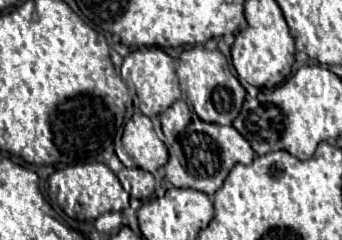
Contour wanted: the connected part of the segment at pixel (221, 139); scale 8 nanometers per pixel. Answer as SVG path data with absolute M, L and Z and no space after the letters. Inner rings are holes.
M192 113L188 127L176 133L172 139L174 141L170 139L166 141L168 151L170 151L170 161L166 165L166 179L174 187L190 187L206 195L214 195L222 187L224 179L228 177L230 169L236 163L248 165L254 159L254 151L250 143L234 127L224 127L218 123L204 123L196 113Z

